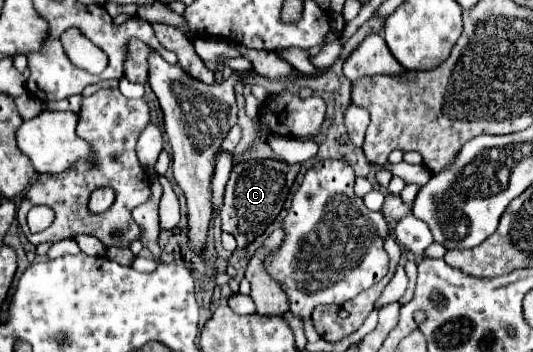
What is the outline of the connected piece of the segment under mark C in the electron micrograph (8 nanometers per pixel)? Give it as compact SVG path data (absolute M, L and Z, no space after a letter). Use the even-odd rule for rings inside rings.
M247 160L233 166L225 186L225 204L219 210L219 216L223 232L233 234L239 248L253 242L277 218L299 168L299 164L287 164L283 160Z

